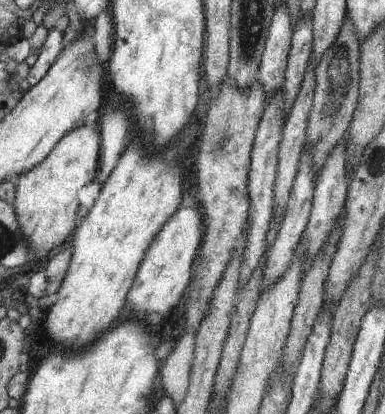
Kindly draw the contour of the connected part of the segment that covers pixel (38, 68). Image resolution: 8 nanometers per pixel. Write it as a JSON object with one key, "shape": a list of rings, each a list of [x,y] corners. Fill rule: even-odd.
{"shape":[[[55,27],[53,30],[49,30],[48,36],[40,48],[41,53],[39,53],[35,64],[30,67],[29,73],[26,77],[31,86],[34,86],[40,79],[43,79],[44,75],[47,75],[47,71],[50,70],[50,67],[64,52],[63,35],[64,32]]]}

